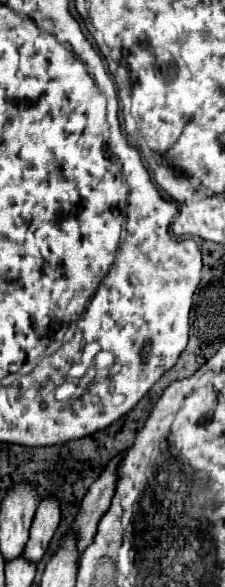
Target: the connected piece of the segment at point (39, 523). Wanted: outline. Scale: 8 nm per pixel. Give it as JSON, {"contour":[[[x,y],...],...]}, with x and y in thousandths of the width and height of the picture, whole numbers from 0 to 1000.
{"contour":[[[204,845],[160,869],[160,879],[133,899],[133,920],[116,923],[107,947],[124,954],[178,957],[249,906],[258,889],[267,889],[267,852],[249,845]]]}

